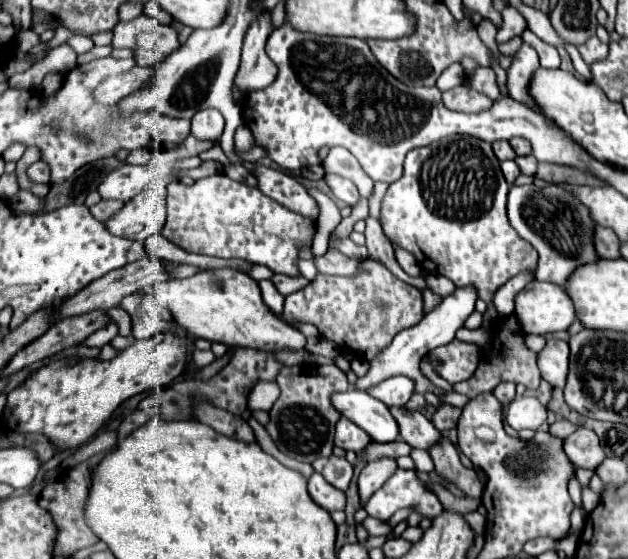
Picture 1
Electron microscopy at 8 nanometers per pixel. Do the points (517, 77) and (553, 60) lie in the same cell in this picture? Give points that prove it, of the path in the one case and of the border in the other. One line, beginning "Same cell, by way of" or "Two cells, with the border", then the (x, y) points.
Two cells, with the border (524, 43), (529, 44), (538, 53), (540, 67)

